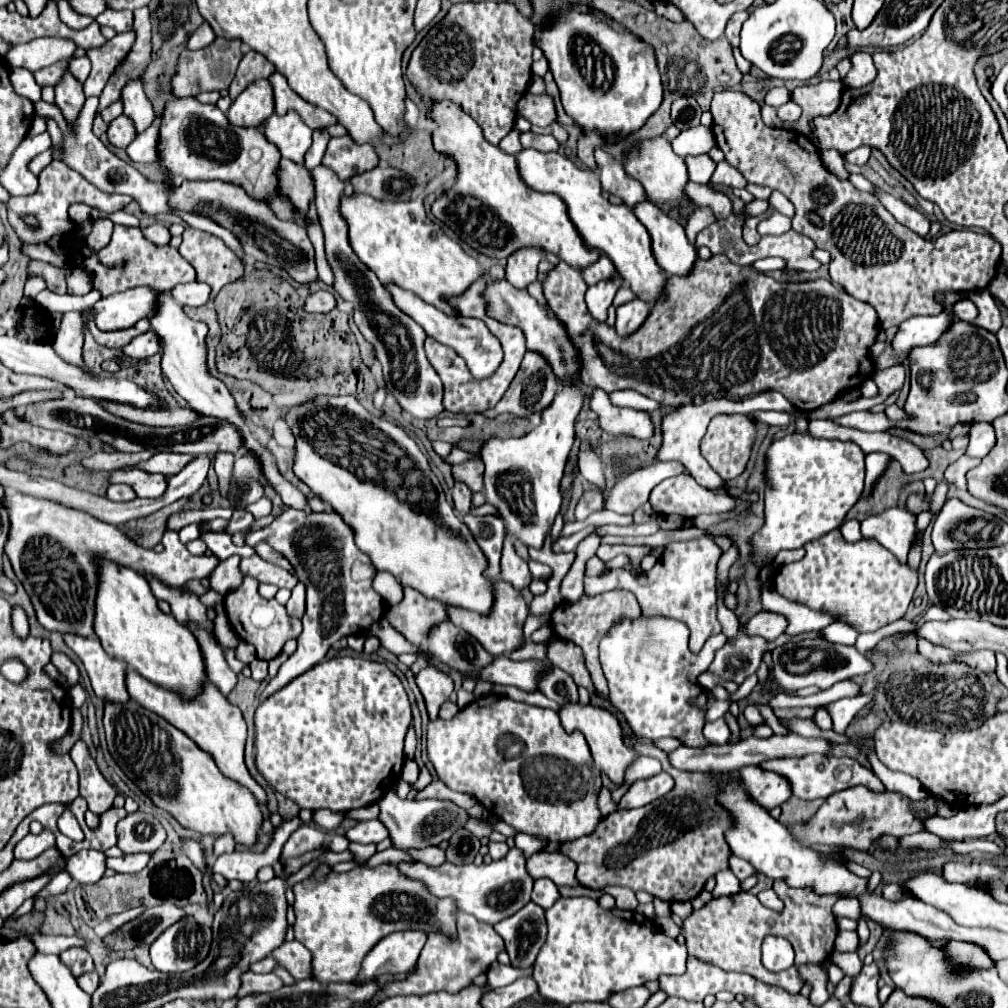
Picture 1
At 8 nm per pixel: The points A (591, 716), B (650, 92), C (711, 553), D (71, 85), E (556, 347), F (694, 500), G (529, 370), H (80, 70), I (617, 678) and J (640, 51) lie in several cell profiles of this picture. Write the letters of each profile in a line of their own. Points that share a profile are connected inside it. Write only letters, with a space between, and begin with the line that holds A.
A
B J
C
D
E
F
G
H
I

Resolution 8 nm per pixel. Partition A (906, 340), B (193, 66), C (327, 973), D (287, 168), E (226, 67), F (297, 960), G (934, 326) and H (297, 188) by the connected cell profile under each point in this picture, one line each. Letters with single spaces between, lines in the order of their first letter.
A G
B E
C
D H
F

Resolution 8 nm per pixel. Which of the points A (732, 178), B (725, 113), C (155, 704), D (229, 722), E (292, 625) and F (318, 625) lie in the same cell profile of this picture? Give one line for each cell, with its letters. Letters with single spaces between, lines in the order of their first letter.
A
B
C D
E
F

